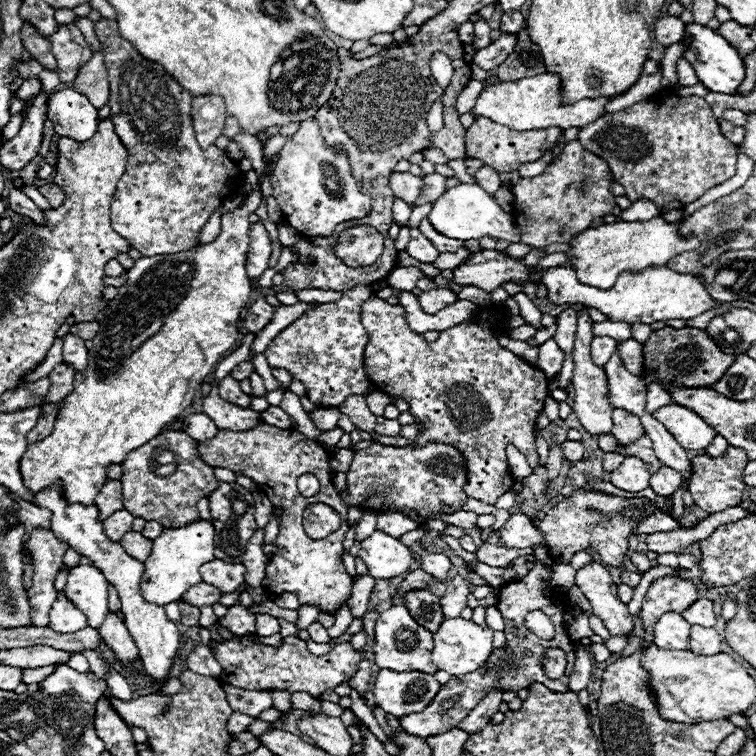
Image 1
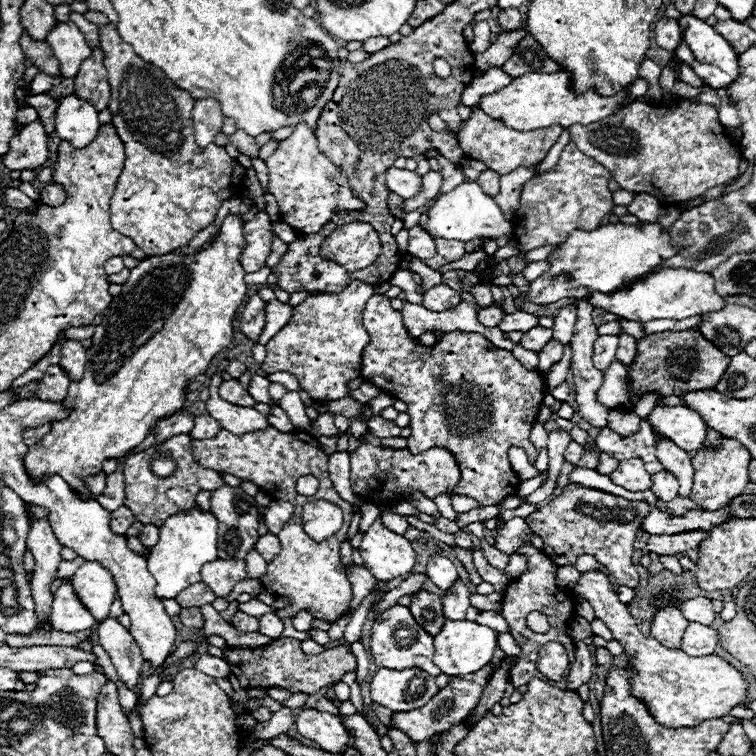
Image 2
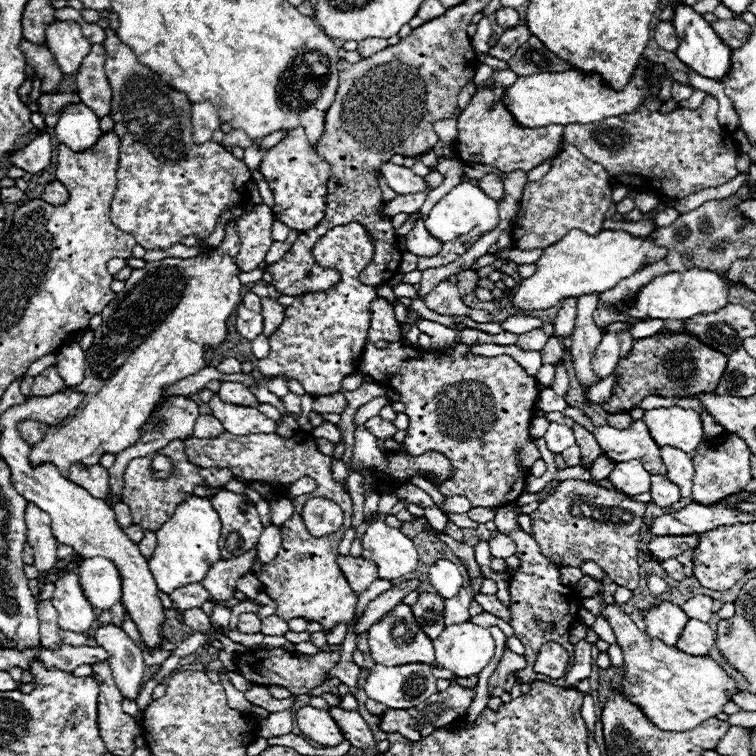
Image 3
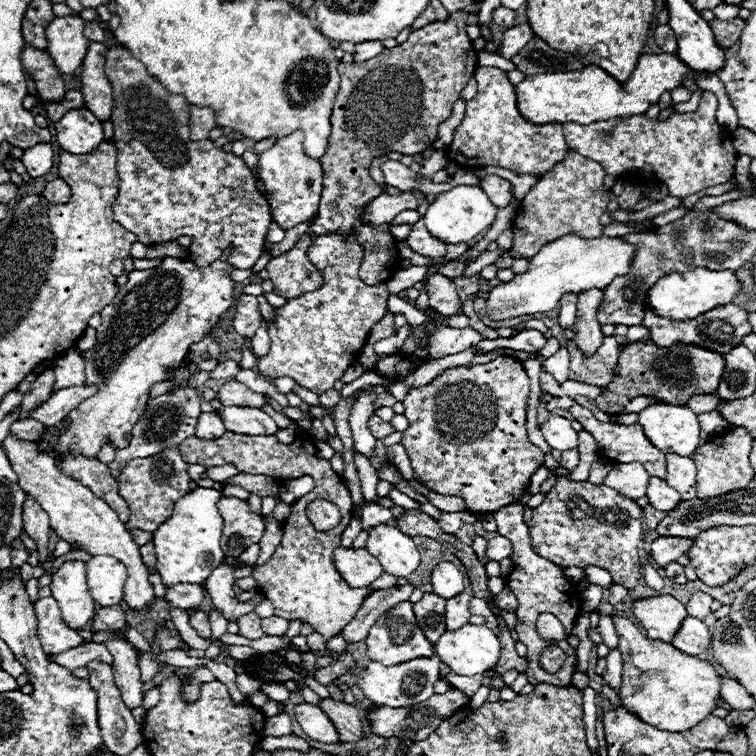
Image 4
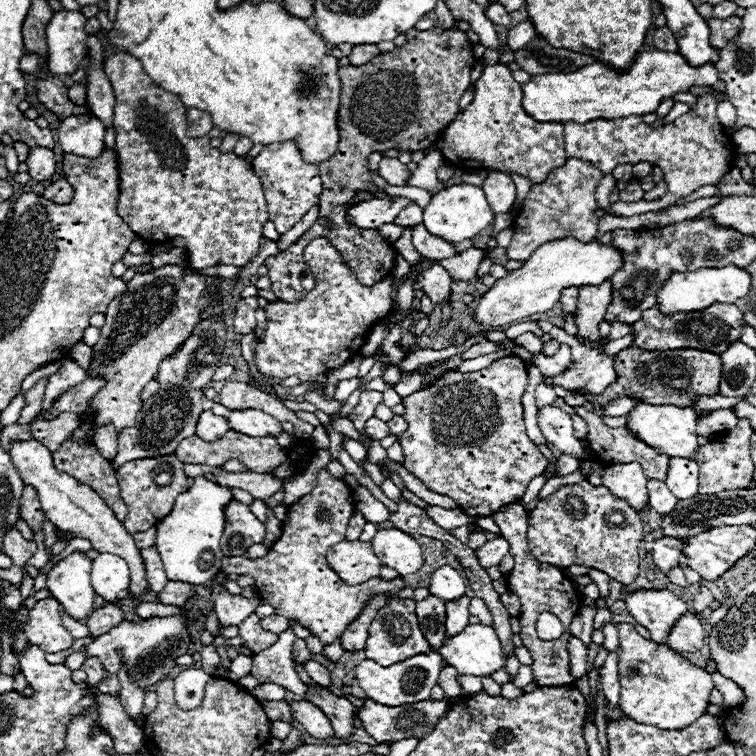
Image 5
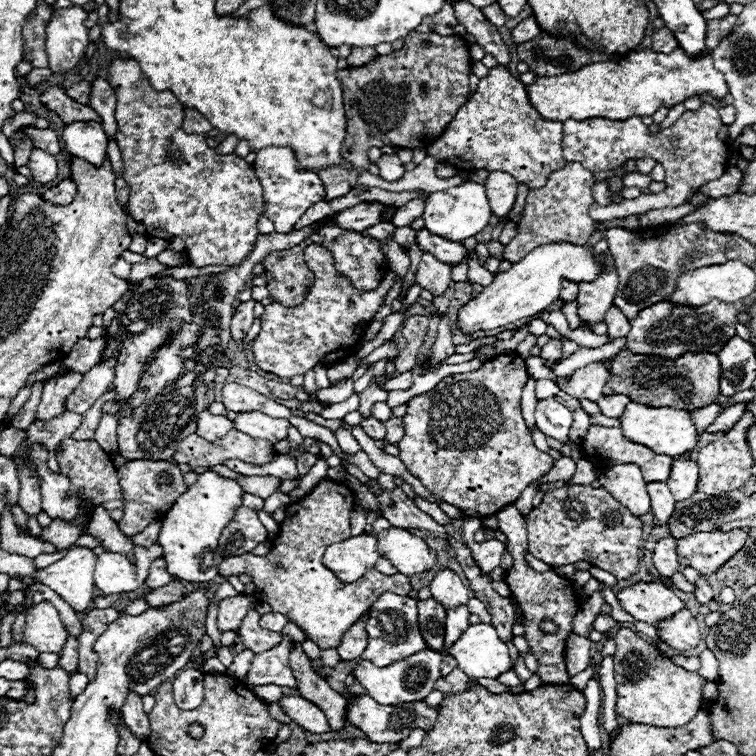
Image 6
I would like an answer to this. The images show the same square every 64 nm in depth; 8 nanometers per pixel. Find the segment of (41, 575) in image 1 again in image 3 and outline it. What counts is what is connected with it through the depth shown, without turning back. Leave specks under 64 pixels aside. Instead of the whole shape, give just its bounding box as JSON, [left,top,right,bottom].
[26,502,56,588]

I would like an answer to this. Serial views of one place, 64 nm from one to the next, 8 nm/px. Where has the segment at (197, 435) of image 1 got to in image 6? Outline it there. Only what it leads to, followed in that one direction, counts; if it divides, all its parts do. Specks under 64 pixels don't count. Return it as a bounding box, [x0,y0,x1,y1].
[198,410,234,440]

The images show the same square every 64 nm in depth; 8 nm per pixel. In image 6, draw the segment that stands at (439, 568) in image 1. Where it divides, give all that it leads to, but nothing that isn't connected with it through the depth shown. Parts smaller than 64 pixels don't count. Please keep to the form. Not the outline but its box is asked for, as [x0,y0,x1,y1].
[430,570,470,610]

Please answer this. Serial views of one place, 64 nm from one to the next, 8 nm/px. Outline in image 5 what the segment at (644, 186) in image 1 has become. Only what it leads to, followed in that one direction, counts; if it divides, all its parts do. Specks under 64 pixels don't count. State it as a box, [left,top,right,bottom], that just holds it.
[564,94,734,214]

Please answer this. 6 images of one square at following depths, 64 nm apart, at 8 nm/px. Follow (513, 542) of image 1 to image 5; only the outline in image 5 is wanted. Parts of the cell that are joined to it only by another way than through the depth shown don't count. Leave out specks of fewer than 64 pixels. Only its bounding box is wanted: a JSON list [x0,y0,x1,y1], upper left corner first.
[476,536,510,568]

